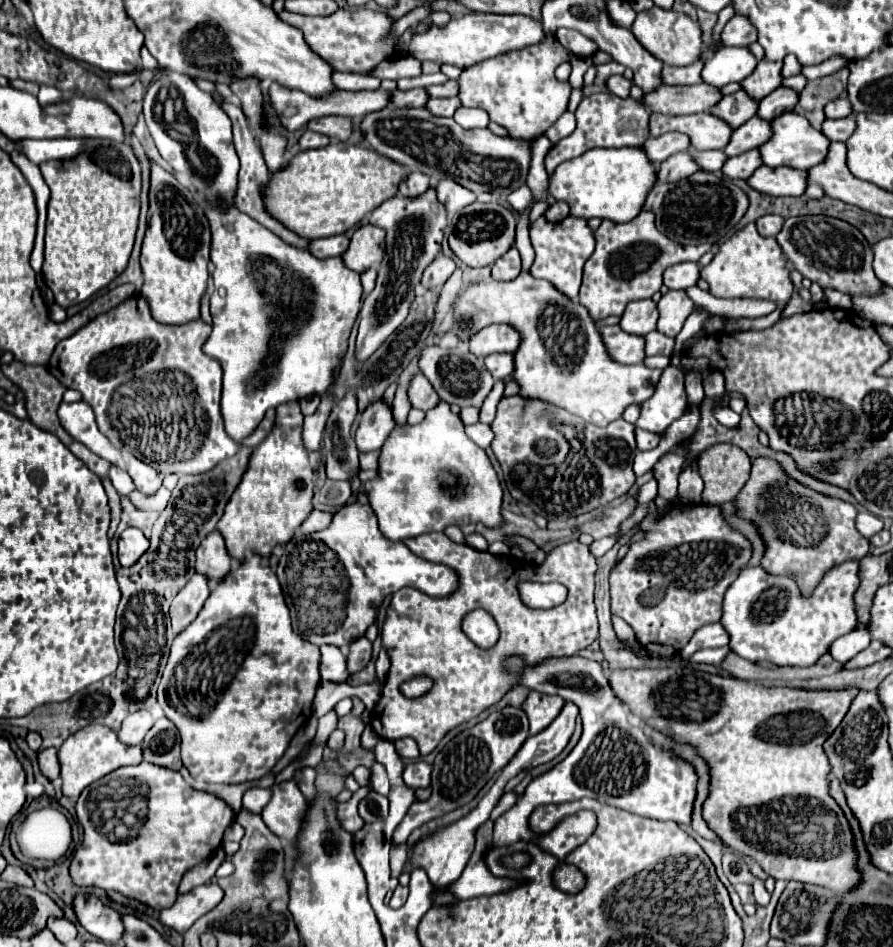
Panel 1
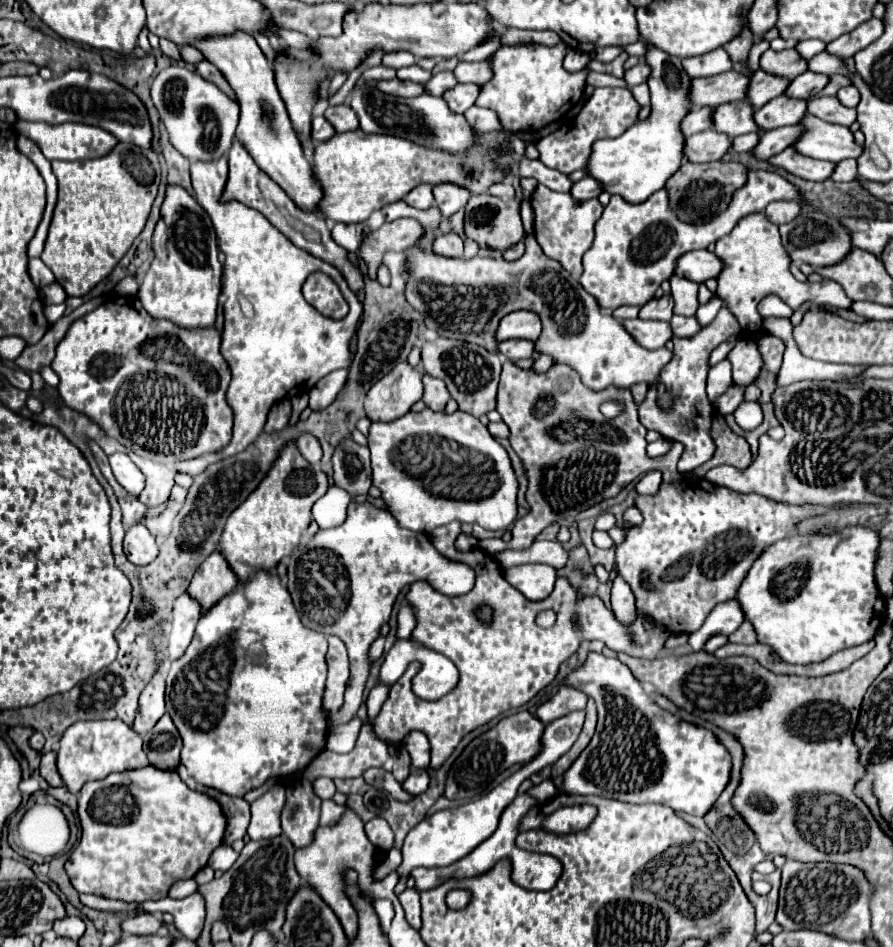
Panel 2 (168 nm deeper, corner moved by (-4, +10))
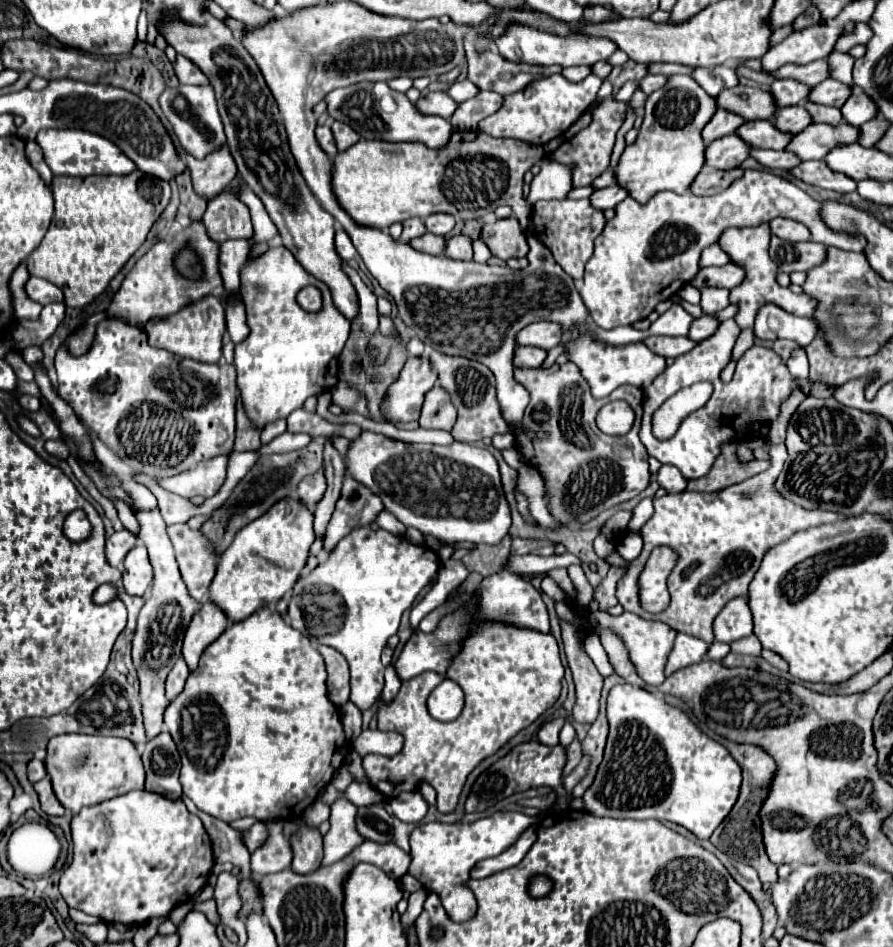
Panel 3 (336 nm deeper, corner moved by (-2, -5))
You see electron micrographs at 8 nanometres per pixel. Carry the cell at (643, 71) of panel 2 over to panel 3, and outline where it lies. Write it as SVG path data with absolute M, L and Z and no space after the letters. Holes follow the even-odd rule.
M646 75L646 77L640 81L640 87L642 87L642 91L644 91L646 95L650 95L650 93L654 93L656 89L664 87L666 81L668 81L666 75Z

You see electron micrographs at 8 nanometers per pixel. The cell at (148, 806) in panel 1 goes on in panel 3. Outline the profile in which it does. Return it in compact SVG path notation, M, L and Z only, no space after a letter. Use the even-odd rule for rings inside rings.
M130 791L126 795L114 797L110 801L104 801L100 805L84 807L80 813L76 813L72 817L70 831L72 831L72 863L60 875L60 893L62 893L64 901L68 903L68 907L80 909L86 915L100 917L106 923L122 923L122 925L128 925L128 927L136 927L136 925L142 925L142 923L146 923L146 921L150 921L154 917L168 915L176 905L192 899L194 893L200 887L206 885L208 875L210 875L212 865L214 865L214 859L212 859L212 843L210 843L210 837L208 837L206 829L202 827L200 819L196 815L192 815L182 801L170 801L170 799L164 799L162 795L156 795L156 793L150 793L150 791Z

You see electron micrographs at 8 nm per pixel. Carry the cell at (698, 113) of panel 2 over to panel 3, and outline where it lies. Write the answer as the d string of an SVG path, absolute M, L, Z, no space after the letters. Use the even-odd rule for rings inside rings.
M720 107L716 111L716 115L710 119L710 123L704 127L702 137L706 143L712 143L714 139L718 139L722 135L734 133L738 127L742 127L742 123L746 123L746 119L742 119L740 115L734 115L732 111L726 111Z

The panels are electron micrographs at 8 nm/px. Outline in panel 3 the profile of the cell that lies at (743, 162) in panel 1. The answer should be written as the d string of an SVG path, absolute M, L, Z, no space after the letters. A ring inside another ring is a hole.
M812 123L804 131L800 131L786 149L794 151L802 161L824 159L832 147L840 147L844 143L858 143L858 137L860 129L850 123Z

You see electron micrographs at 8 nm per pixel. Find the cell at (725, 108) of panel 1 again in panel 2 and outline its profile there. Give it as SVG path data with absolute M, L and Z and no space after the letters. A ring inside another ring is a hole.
M758 70L750 76L750 84L748 84L748 96L746 100L754 106L754 110L762 108L766 102L770 102L772 98L780 96L790 80L766 74L764 70Z

